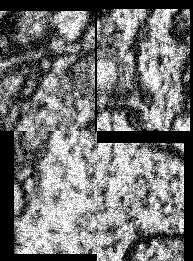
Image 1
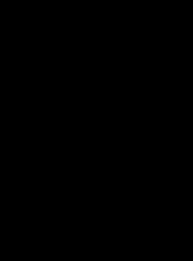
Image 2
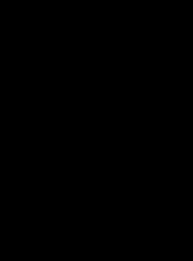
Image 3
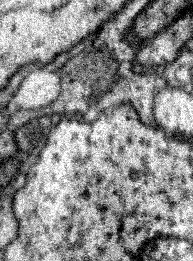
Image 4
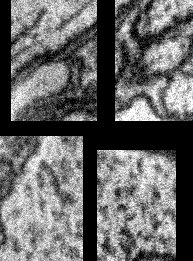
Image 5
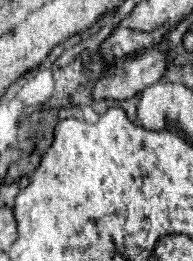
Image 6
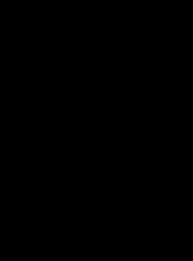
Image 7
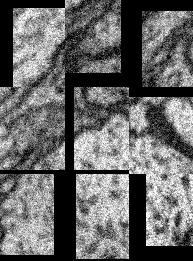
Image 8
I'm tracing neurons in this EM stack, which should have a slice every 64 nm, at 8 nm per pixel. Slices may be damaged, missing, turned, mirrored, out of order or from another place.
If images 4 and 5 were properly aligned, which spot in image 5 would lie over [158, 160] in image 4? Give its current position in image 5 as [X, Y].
[141, 173]

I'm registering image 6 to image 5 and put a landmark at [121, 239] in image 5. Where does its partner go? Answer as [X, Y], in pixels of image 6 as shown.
[138, 223]

